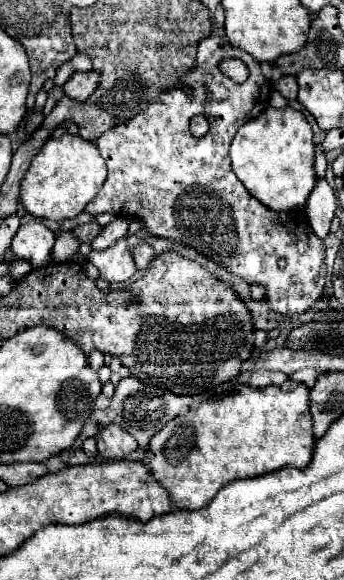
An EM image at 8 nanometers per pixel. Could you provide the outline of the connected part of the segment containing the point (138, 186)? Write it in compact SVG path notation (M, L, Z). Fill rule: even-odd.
M210 35L198 43L196 65L190 73L182 77L182 83L194 91L186 93L184 89L166 91L158 95L154 103L128 123L120 123L110 131L102 133L96 139L96 145L108 165L108 179L92 201L92 215L96 213L114 213L122 217L134 217L142 221L144 229L150 237L168 239L182 243L186 247L196 249L200 255L208 253L208 258L228 269L232 275L246 279L248 283L262 285L266 289L266 303L272 311L294 317L308 311L322 295L326 285L326 245L312 231L304 209L276 213L268 207L262 207L258 199L254 199L242 183L238 183L236 175L230 171L230 143L240 125L260 115L268 107L268 79L260 71L260 63L254 61L252 55L228 43L226 37ZM226 57L240 57L248 69L248 79L238 85L228 79L220 69L218 61ZM194 115L204 115L210 123L210 131L204 137L192 137L190 119ZM286 257L286 269L278 269L278 259Z

